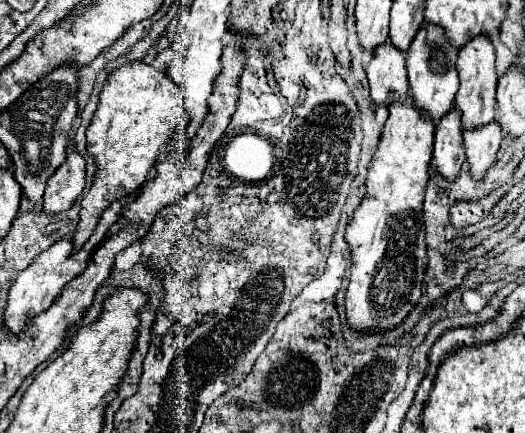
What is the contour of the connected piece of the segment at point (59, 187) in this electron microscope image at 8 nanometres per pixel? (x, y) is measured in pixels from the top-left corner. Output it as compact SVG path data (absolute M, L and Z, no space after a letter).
M73 146L67 148L67 160L57 168L57 174L49 180L43 198L43 212L61 214L67 212L85 186L85 160Z

